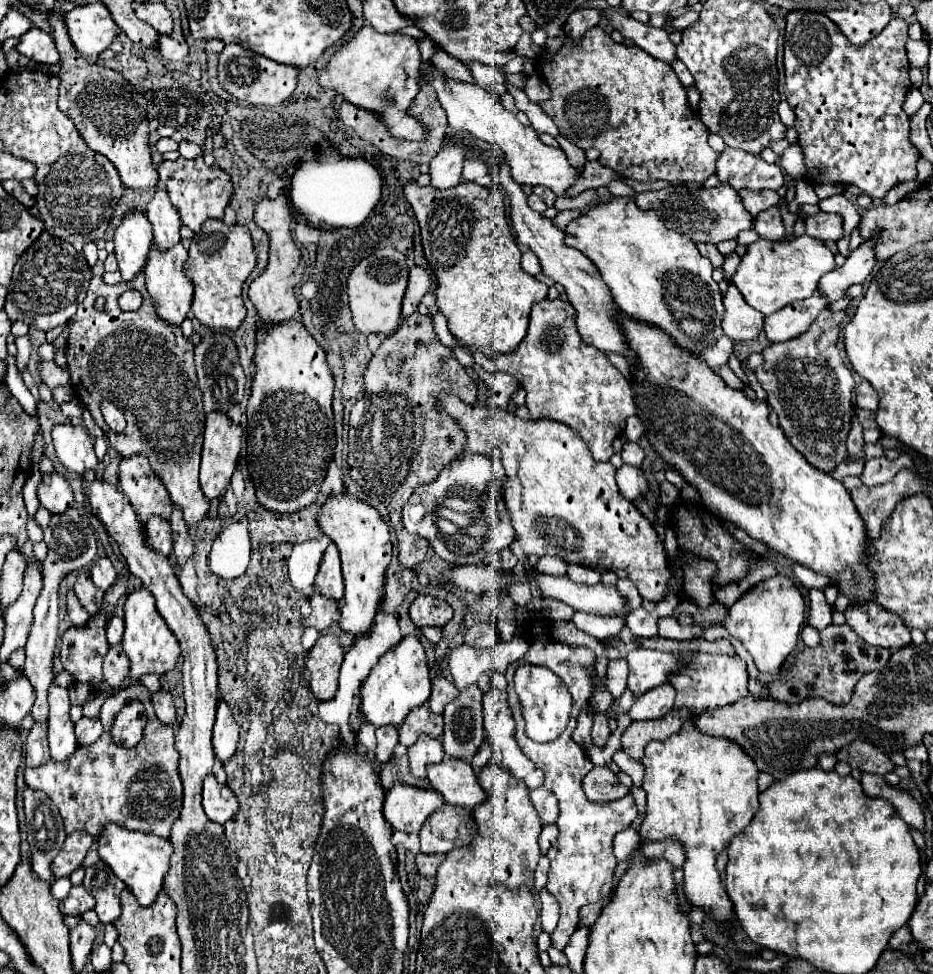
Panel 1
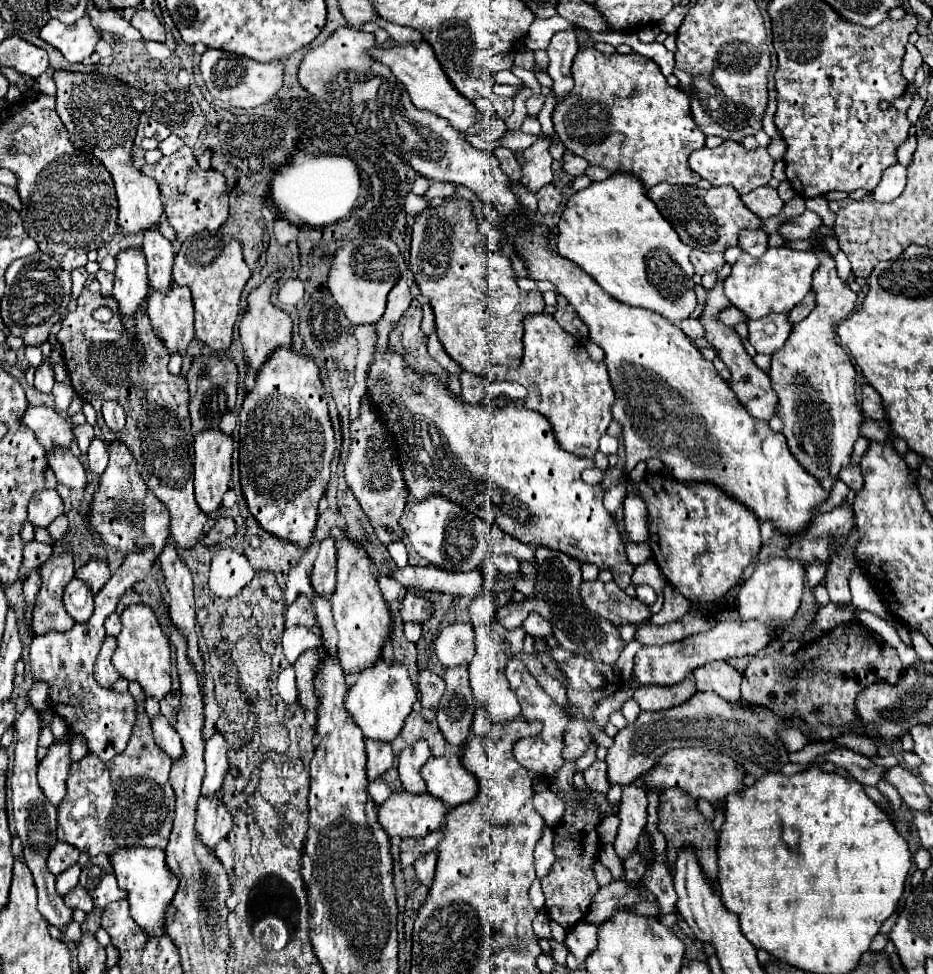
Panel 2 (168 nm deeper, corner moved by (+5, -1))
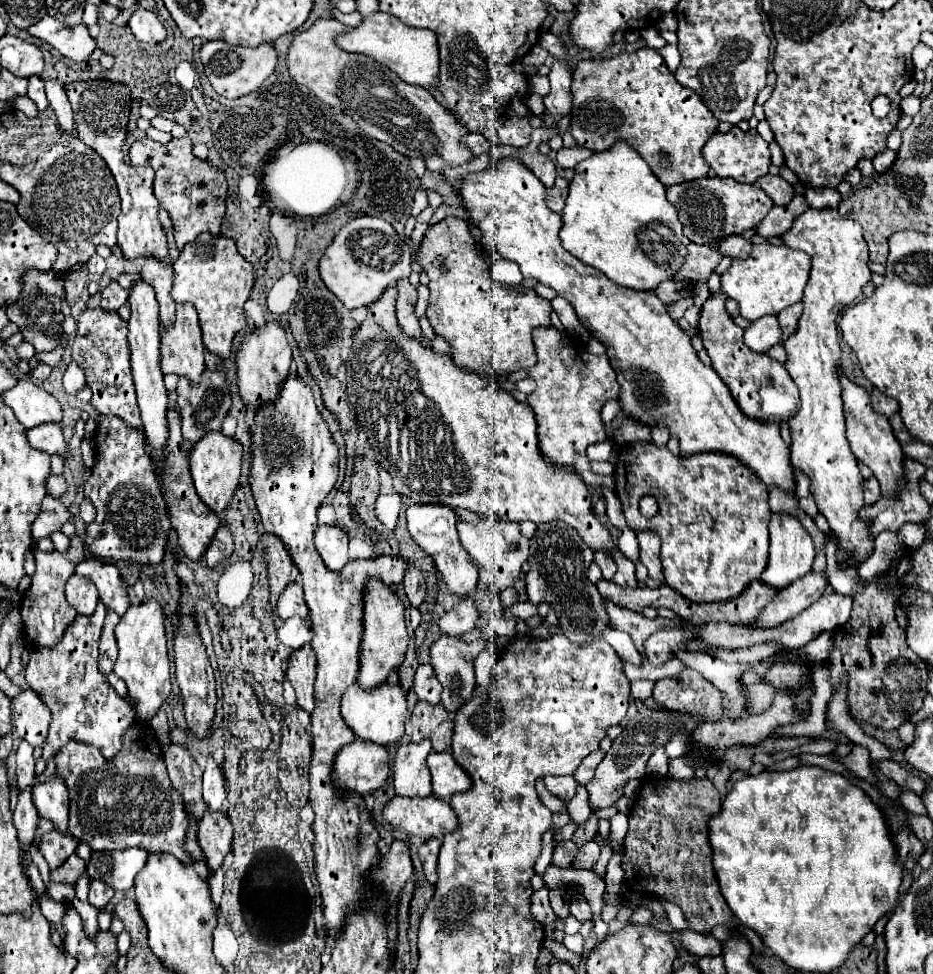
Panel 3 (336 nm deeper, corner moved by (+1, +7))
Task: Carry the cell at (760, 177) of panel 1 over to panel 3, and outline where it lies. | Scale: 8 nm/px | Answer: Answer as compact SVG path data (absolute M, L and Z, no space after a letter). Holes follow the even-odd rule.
M732 126L730 132L726 134L718 132L706 142L704 160L720 178L734 178L744 184L754 184L754 180L768 174L770 152L768 152L768 142L764 142L754 128L750 128L748 132L740 132L738 126Z

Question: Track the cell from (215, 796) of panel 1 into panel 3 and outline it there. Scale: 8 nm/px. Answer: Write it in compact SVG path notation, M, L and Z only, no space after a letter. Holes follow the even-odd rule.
M206 812L198 822L198 844L206 856L206 866L210 872L218 870L230 852L232 824L222 812Z

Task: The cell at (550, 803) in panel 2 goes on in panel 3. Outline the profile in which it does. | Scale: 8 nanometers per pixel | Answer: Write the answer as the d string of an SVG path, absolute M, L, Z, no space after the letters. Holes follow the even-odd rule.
M546 776L544 784L554 796L560 796L566 802L572 800L574 794L576 794L576 780L574 780L574 776Z

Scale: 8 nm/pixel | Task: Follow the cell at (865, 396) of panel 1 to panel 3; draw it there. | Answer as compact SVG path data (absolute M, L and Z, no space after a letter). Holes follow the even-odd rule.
M880 390L872 392L872 406L874 406L876 414L882 414L886 418L890 418L892 414L896 414L900 410L898 402L892 400L892 398L888 398L888 396L884 396Z

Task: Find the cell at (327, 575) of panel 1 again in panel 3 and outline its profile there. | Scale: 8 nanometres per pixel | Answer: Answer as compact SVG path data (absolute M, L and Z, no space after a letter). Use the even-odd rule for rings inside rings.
M318 526L314 532L314 544L324 564L338 572L348 558L348 534L338 526Z

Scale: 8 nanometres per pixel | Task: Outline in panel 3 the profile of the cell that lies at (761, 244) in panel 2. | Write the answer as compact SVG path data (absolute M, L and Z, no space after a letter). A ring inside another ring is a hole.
M728 236L722 244L720 244L720 248L718 248L718 252L720 252L720 256L730 256L730 258L740 258L740 260L746 260L748 256L750 256L750 248L752 248L752 242L750 240L744 240L742 236Z

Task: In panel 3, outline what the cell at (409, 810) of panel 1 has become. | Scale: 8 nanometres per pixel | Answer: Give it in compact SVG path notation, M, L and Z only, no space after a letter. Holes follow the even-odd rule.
M394 796L384 806L384 820L388 820L394 828L402 828L408 836L418 836L422 840L436 838L458 828L456 812L450 808L448 802L438 800L436 796Z

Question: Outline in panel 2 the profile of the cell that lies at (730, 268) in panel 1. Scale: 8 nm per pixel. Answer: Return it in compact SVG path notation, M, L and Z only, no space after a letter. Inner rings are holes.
M718 280L714 284L712 290L708 290L708 300L706 300L706 312L704 312L704 328L706 328L706 340L718 350L718 356L724 360L724 364L730 368L732 372L732 378L730 378L730 384L732 384L732 390L736 392L738 400L744 404L744 408L758 420L770 420L774 416L774 408L776 408L776 402L778 402L778 396L776 392L772 390L770 386L770 378L766 372L762 372L754 362L752 358L746 354L742 342L740 342L740 336L736 334L734 328L728 328L728 326L722 326L718 322L714 322L714 316L722 310L730 306L730 300L724 296L724 284L722 280Z

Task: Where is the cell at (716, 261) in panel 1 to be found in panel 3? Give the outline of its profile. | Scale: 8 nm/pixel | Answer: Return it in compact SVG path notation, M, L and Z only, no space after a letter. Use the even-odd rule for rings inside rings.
M688 244L688 256L680 268L680 272L676 272L676 276L672 278L674 282L690 282L690 284L698 284L698 282L706 282L708 276L712 274L712 270L718 266L720 262L720 254L716 248L704 248L698 244Z

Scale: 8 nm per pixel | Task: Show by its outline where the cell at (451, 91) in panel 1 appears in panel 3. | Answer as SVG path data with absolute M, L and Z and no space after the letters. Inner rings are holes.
M382 10L364 16L362 22L348 32L336 36L336 44L354 54L366 54L380 62L382 66L390 68L396 72L404 82L422 86L426 90L434 90L436 76L438 76L438 44L436 44L436 34L420 28L410 28L396 20L394 16L384 14Z

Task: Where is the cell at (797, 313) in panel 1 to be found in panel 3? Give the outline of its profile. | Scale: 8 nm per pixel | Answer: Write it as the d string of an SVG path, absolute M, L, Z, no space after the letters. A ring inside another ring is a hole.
M764 316L744 330L744 344L754 352L766 352L780 342L780 326L776 316Z

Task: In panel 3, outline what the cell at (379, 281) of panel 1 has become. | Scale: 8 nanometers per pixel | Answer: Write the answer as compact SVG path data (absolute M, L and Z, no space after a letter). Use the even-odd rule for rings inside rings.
M358 216L338 230L318 262L318 272L326 288L352 310L372 304L392 282L410 274L410 256L410 248L386 220L376 216Z

